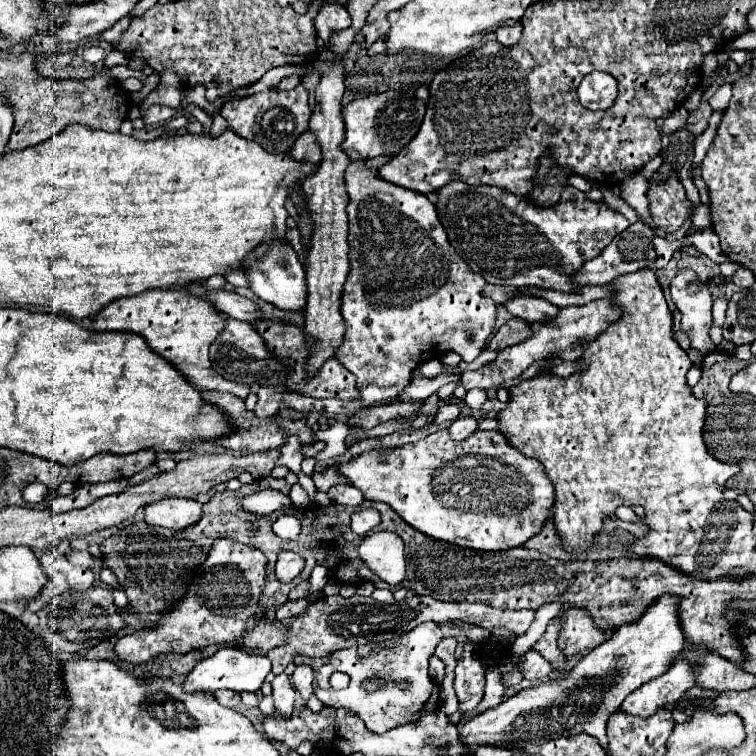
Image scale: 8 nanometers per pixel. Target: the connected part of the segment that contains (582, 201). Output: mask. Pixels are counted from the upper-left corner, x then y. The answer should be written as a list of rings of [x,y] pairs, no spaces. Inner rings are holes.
[[[457,180],[447,182],[443,188],[439,188],[437,196],[437,214],[447,230],[451,246],[467,262],[467,266],[479,276],[485,276],[489,284],[505,284],[515,288],[541,286],[549,290],[575,292],[575,288],[571,288],[569,284],[569,276],[577,272],[577,268],[585,260],[597,256],[617,234],[621,234],[629,226],[629,220],[623,214],[611,210],[603,202],[587,200],[579,190],[570,185],[564,188],[561,200],[555,206],[547,208],[535,206],[527,198],[513,196],[511,192],[505,192],[497,186],[469,186]]]

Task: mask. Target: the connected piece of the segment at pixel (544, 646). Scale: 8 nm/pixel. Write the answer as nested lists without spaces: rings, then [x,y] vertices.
[[[557,620],[549,622],[547,632],[533,644],[533,648],[537,648],[553,664],[553,670],[563,670],[565,656],[561,656],[561,650],[557,648]]]

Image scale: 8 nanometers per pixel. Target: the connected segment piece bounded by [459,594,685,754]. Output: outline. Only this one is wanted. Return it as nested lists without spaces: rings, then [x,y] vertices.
[[[663,594],[651,606],[647,606],[639,620],[623,624],[613,640],[607,640],[605,644],[601,644],[601,648],[593,648],[593,652],[581,658],[563,678],[525,688],[515,696],[503,700],[497,708],[489,708],[465,722],[459,736],[461,742],[467,744],[469,752],[473,754],[477,744],[515,748],[521,740],[543,744],[545,740],[559,736],[589,734],[595,736],[605,748],[605,720],[609,718],[609,714],[621,706],[629,692],[661,676],[661,672],[669,668],[681,648],[685,648],[679,604],[681,596]]]

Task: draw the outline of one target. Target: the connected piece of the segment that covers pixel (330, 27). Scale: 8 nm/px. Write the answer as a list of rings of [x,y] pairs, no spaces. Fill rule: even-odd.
[[[327,2],[315,16],[315,30],[317,30],[317,36],[327,44],[331,34],[335,32],[341,32],[345,28],[349,28],[351,24],[351,18],[347,14],[347,10],[343,6],[335,6],[331,2]]]

